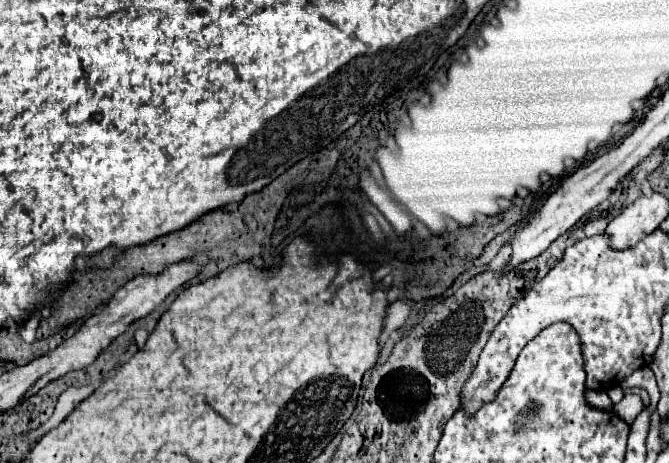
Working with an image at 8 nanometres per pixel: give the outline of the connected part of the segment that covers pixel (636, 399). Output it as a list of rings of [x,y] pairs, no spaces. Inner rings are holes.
[[[627,394],[612,407],[612,412],[622,418],[628,425],[631,425],[643,408],[643,401],[638,395]]]

